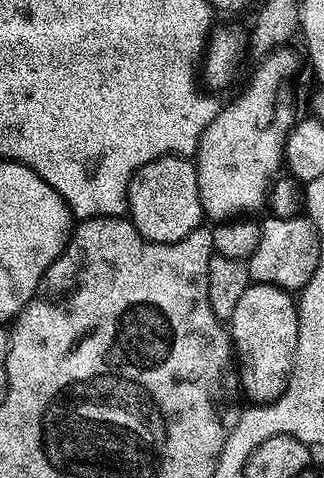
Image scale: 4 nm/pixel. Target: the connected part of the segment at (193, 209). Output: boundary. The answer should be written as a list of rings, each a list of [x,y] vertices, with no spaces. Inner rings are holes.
[[[165,154],[148,160],[125,187],[128,218],[140,234],[155,244],[181,241],[204,220],[195,163],[178,154]]]

